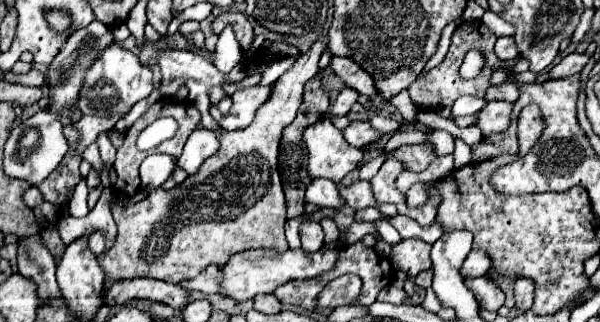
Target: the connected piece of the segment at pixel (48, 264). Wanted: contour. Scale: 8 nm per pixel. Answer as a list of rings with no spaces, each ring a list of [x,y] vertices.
[[[39,236],[19,238],[17,264],[19,264],[19,274],[25,274],[25,278],[31,278],[31,282],[37,284],[39,306],[43,304],[43,300],[61,298],[61,292],[55,280],[53,256],[43,246]]]

